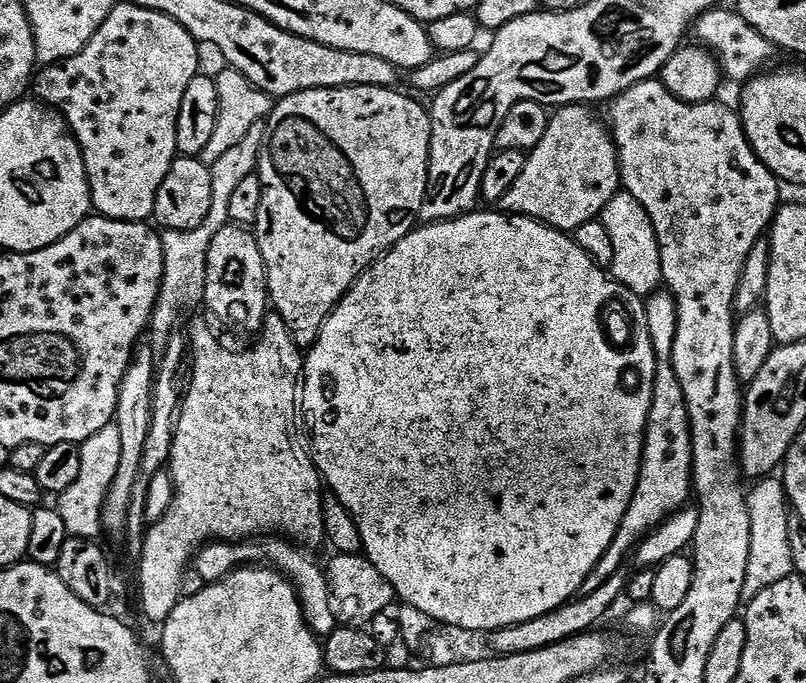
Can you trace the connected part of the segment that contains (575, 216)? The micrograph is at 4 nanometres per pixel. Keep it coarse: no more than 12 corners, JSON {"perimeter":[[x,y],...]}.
{"perimeter":[[557,107],[503,211],[560,232],[621,191],[605,121]]}

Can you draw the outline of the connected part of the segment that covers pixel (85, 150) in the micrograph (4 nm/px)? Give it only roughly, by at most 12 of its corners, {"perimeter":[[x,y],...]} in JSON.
{"perimeter":[[130,2],[34,92],[92,207],[148,222],[201,45]]}

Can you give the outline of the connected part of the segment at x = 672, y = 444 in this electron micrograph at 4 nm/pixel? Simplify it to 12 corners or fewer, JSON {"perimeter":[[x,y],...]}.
{"perimeter":[[647,297],[656,377],[634,498],[582,582],[594,594],[693,495],[674,374],[676,299]]}

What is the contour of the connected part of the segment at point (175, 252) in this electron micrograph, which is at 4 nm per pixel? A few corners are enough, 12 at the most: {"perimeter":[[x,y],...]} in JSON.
{"perimeter":[[217,194],[202,226],[165,231],[150,345],[164,355],[186,304],[206,290],[210,242],[228,218]]}

